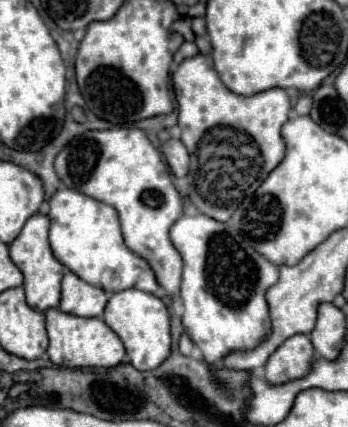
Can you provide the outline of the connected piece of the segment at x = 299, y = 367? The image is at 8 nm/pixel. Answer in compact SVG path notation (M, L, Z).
M306 334L290 336L266 362L266 380L270 384L282 384L306 376L314 358L312 342Z

